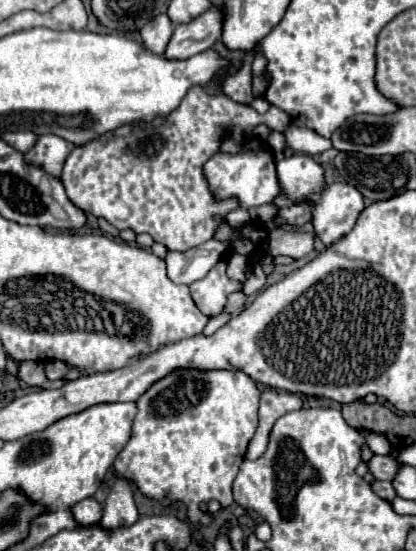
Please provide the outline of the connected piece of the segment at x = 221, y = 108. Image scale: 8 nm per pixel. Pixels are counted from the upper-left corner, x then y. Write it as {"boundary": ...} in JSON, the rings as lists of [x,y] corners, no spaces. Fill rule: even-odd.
{"boundary":[[[200,86],[188,90],[184,102],[168,118],[156,118],[156,122],[134,122],[112,130],[112,134],[102,134],[84,146],[74,146],[64,162],[64,188],[68,198],[84,212],[98,218],[106,218],[118,230],[134,230],[136,234],[148,232],[156,242],[164,244],[168,250],[190,250],[214,238],[216,226],[226,222],[226,214],[240,208],[236,198],[214,200],[214,194],[204,178],[204,162],[218,154],[224,134],[228,132],[238,144],[244,144],[256,124],[265,124],[270,130],[284,132],[290,125],[290,117],[279,108],[271,106],[265,114],[259,114],[246,104],[238,104],[226,96],[208,96]]]}

